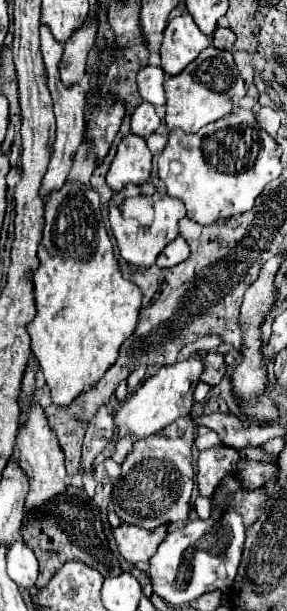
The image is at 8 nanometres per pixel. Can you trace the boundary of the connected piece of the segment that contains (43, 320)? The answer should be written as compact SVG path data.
M66 181L62 189L56 189L56 193L48 197L44 219L44 237L38 247L40 267L34 273L34 297L38 313L28 323L28 333L32 337L32 353L42 367L52 401L56 405L68 405L76 395L94 385L116 361L120 345L136 329L142 291L132 281L126 281L120 273L112 239L100 215L98 191L94 187Z

